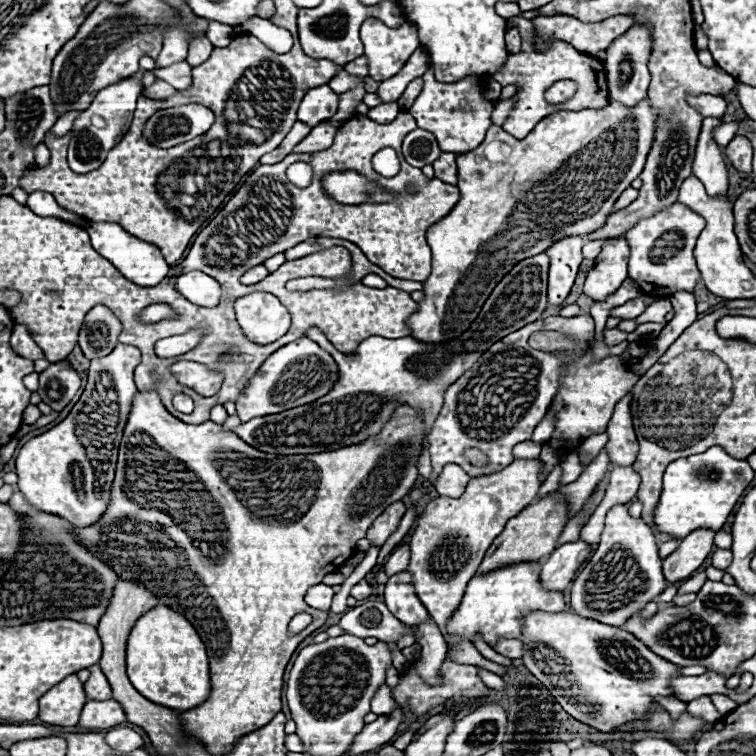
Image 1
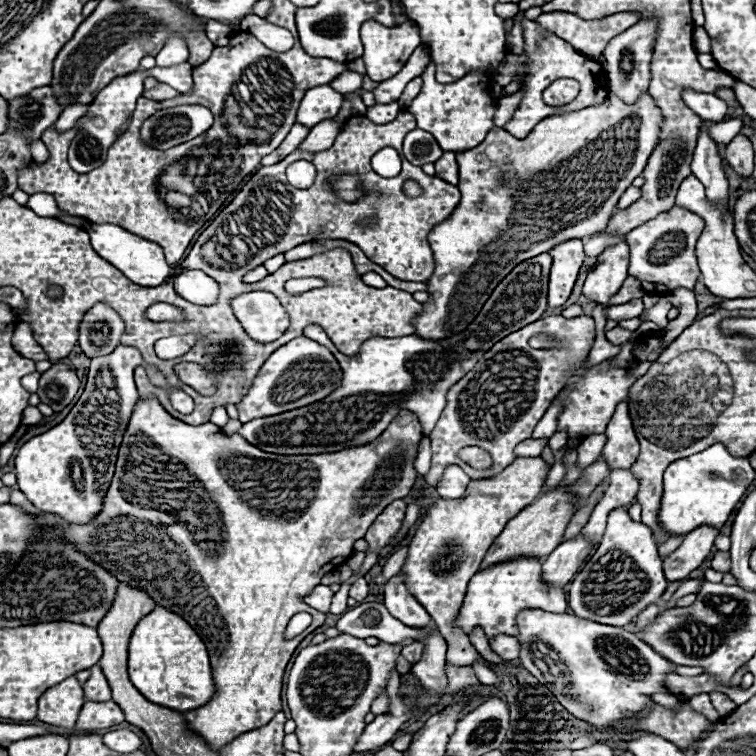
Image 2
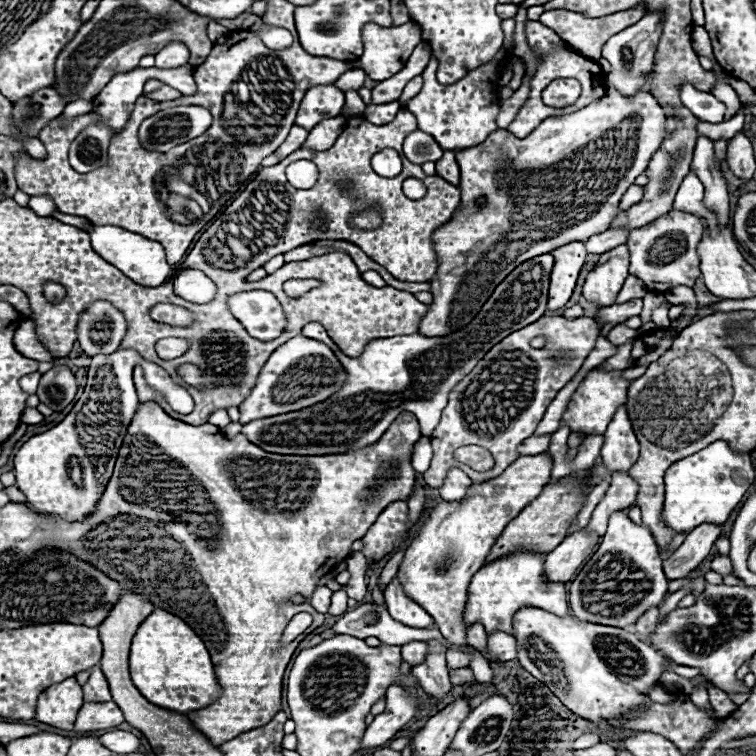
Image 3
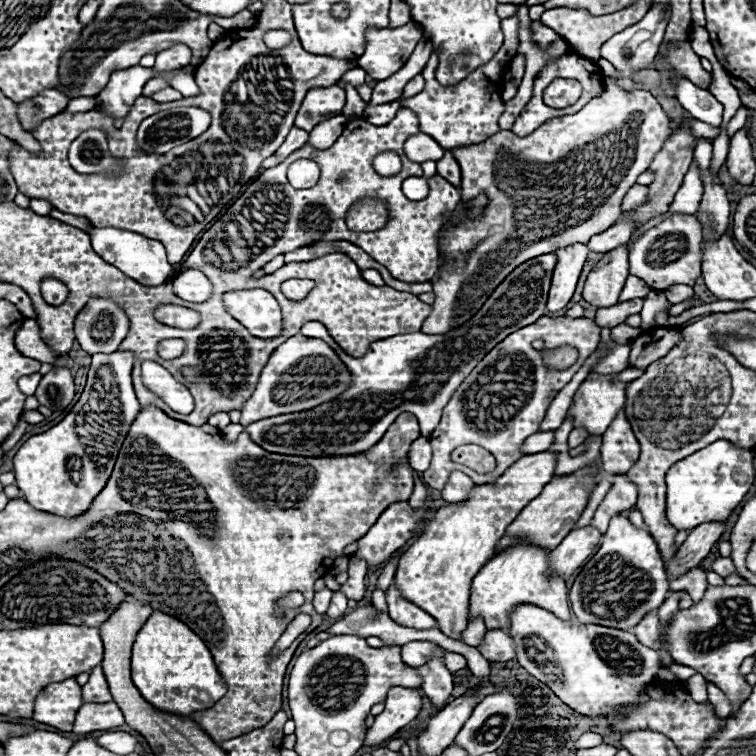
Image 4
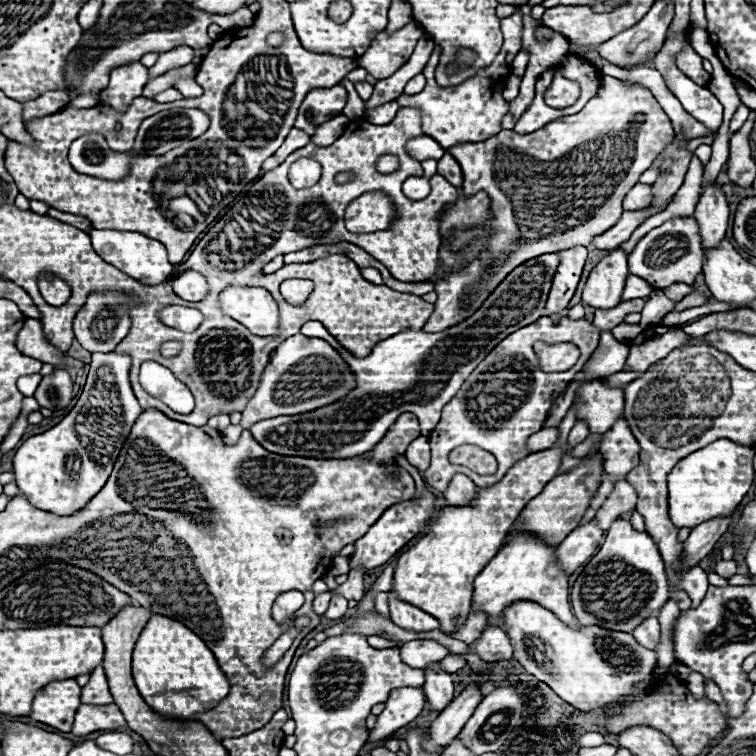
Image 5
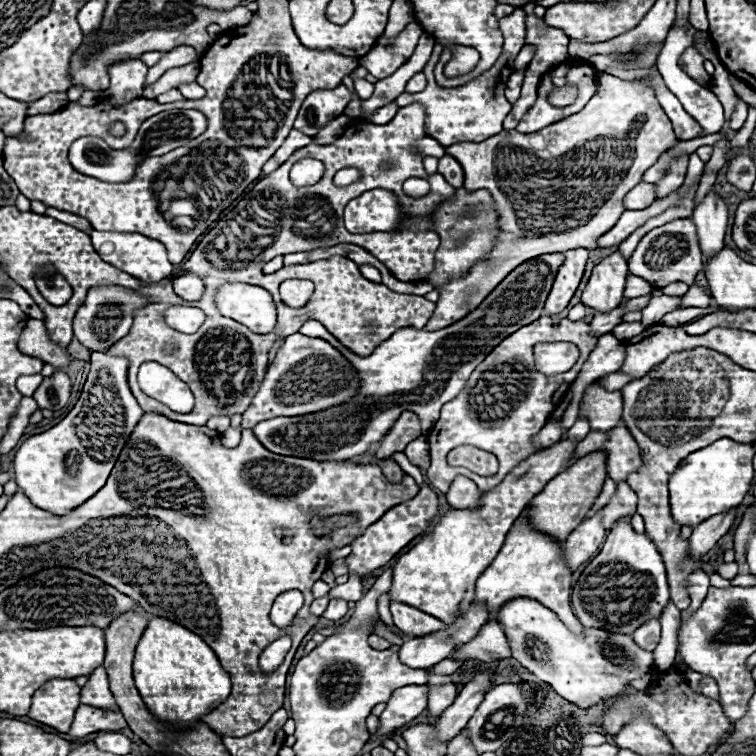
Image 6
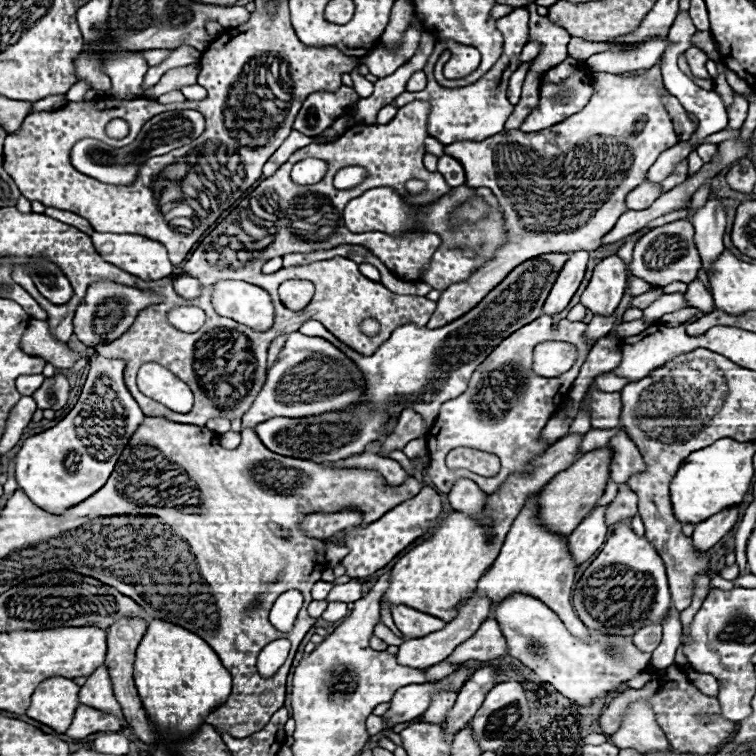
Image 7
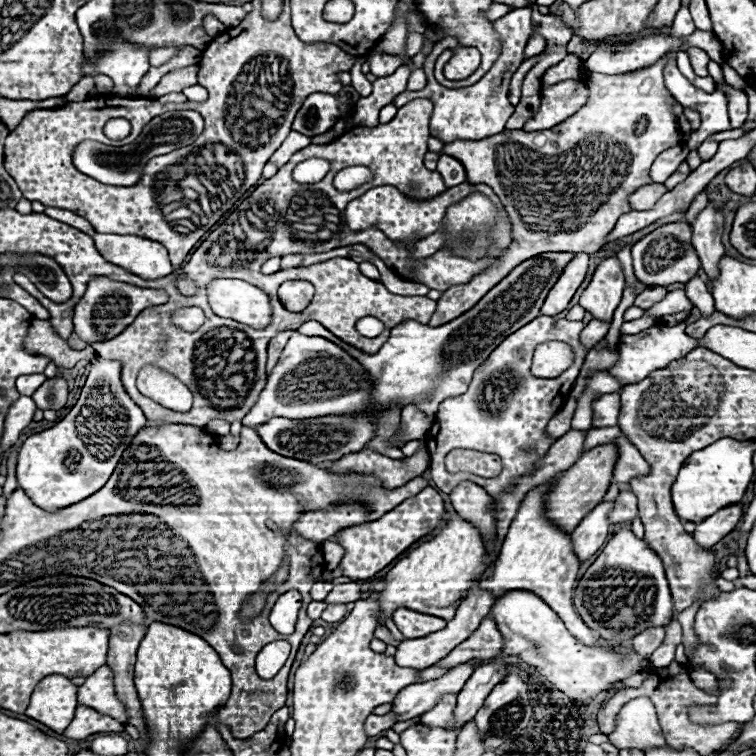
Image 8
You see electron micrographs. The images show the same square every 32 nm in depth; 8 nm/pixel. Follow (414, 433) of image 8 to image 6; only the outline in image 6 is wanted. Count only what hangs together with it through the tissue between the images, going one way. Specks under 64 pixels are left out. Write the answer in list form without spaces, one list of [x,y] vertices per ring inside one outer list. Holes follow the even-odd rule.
[[[402,412],[400,418],[394,422],[392,430],[384,436],[384,440],[380,442],[376,456],[378,458],[390,458],[394,452],[400,452],[406,448],[408,442],[416,440],[418,436],[422,436],[422,428],[420,428],[420,418],[414,412]]]

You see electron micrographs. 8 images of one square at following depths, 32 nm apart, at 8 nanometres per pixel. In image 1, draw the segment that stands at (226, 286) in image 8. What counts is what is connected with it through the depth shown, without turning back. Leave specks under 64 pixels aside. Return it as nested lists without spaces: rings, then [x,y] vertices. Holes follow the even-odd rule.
[[[252,292],[234,300],[234,312],[248,340],[270,344],[290,328],[290,314],[274,294]]]

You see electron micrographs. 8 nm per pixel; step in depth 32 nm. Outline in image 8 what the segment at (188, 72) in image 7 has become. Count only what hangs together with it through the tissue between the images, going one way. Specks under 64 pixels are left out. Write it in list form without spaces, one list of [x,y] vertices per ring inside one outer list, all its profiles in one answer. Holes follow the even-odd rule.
[[[190,66],[190,68],[184,68],[184,70],[174,70],[170,74],[166,74],[160,84],[152,90],[152,98],[160,98],[164,94],[170,94],[170,92],[182,92],[184,88],[188,86],[194,86],[196,84],[196,72],[198,68],[196,66]]]

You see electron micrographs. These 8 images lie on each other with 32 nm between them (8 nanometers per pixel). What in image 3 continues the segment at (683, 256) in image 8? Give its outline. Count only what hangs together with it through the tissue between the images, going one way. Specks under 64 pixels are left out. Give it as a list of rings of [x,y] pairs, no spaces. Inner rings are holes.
[[[668,212],[660,216],[654,224],[644,228],[634,228],[628,238],[630,248],[630,274],[646,282],[652,290],[666,292],[674,286],[694,286],[696,278],[700,276],[700,256],[698,256],[698,242],[704,234],[704,222],[688,212]],[[662,236],[676,236],[676,248],[652,248],[654,242]]]

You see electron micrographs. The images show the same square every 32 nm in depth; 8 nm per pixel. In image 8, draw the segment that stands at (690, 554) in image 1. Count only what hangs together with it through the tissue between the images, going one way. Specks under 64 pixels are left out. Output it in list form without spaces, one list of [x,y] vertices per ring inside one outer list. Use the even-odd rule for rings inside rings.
[[[742,502],[730,504],[730,508],[722,508],[716,514],[702,520],[696,526],[694,538],[700,546],[710,548],[716,542],[720,542],[726,534],[730,534],[736,528],[736,524],[740,522],[740,518],[742,518]]]

